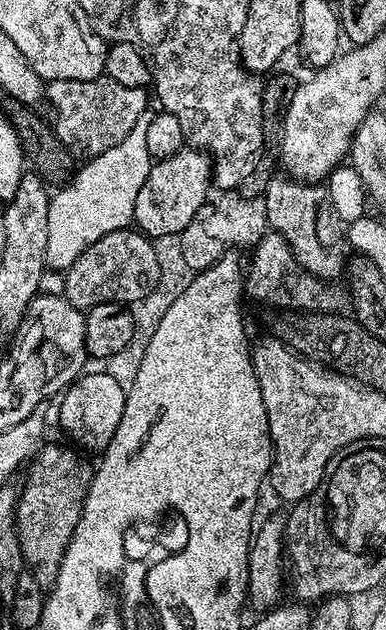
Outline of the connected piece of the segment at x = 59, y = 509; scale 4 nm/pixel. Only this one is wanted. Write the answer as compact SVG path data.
M47 442L45 445L39 446L36 454L29 460L28 468L30 467L30 476L26 479L26 487L24 486L19 490L18 493L18 508L16 509L16 529L18 530L18 541L20 543L20 553L22 554L22 562L28 568L29 574L32 574L36 577L36 581L44 589L49 589L53 587L56 577L60 573L60 565L64 561L64 553L68 549L70 544L70 538L72 533L75 532L76 525L79 523L82 518L82 509L83 509L83 500L86 499L87 489L90 487L90 483L93 479L93 468L90 467L86 460L75 448L68 446L67 444L60 445L58 443Z

